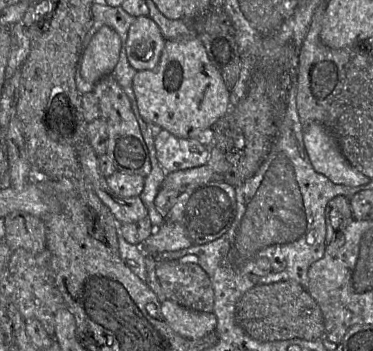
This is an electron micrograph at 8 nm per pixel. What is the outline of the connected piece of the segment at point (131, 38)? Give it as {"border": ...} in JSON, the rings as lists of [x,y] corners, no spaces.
{"border":[[[140,16],[131,25],[126,42],[129,64],[137,71],[157,67],[166,39],[149,16]]]}

